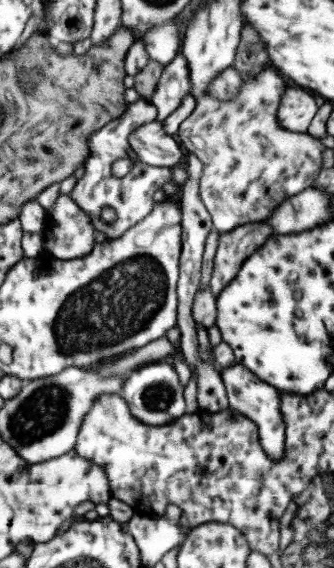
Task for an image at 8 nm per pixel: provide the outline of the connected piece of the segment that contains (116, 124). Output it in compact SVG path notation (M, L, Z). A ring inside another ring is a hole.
M138 99L133 103L126 104L125 112L120 117L113 118L109 124L103 125L99 130L91 133L85 147L88 149L87 156L83 161L85 169L81 179L75 181L75 186L68 196L75 202L75 205L84 211L90 219L94 230L105 233L107 239L115 239L125 233L132 225L141 221L153 209L154 202L151 199L153 193L161 190L164 183L171 182L170 168L153 167L137 161L135 153L131 151L127 137L129 133L141 125L155 120L155 106L145 99ZM117 159L131 160L131 168L123 177L111 175L111 164ZM103 207L111 207L117 218L111 224L101 222L99 213Z

